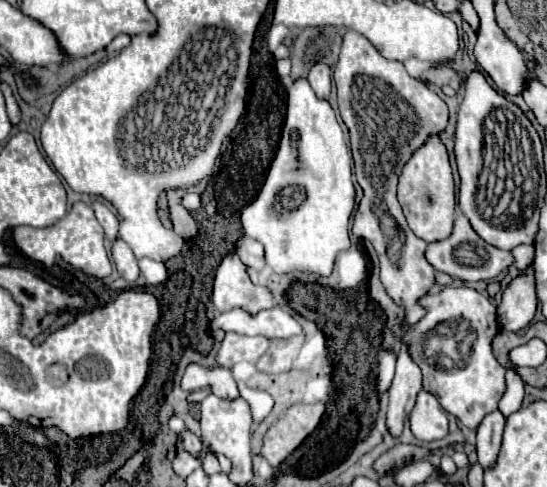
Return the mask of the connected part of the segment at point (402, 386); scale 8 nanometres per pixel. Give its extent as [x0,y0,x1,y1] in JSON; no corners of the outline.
[386,347,422,437]

